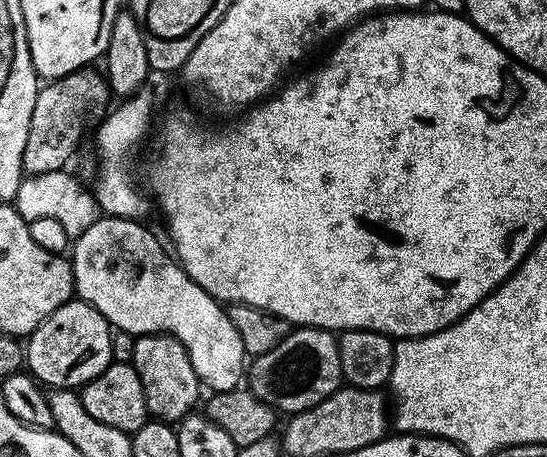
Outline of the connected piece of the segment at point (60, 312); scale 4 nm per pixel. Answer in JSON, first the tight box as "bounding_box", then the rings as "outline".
{"bounding_box":[26,298,113,390],"outline":[[[73,298],[66,301],[33,330],[26,340],[26,368],[41,385],[49,389],[79,390],[113,363],[112,333],[108,319],[93,304]]]}

